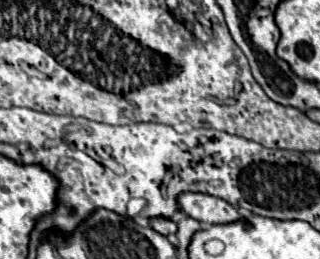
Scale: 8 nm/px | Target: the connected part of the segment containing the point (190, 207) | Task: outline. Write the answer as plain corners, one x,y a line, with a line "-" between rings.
180,193
178,207
188,217
192,217
200,223
208,223
208,225
232,223
232,221
242,219
236,211
236,207
232,207
224,199
218,199
218,197
212,197
206,193

